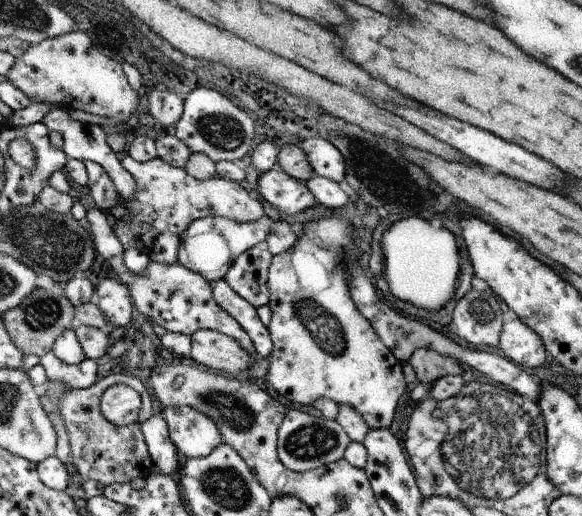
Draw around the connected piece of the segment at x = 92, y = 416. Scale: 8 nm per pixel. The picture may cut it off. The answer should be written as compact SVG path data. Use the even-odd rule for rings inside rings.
M112 373L99 378L90 388L70 389L70 392L66 392L58 400L58 414L68 430L71 458L82 480L96 480L108 486L114 483L129 483L138 476L147 479L153 473L154 461L151 453L148 452L147 441L142 429L143 424L146 424L154 414L149 390L149 387L135 376L126 373ZM117 384L125 384L141 396L141 409L136 424L116 426L108 422L100 412L101 396L108 388Z

